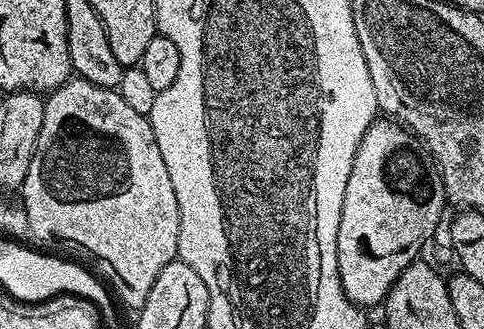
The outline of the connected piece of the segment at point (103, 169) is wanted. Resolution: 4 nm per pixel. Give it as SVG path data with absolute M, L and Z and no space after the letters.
M72 76L70 81L58 85L46 94L43 102L45 119L41 119L41 135L37 135L37 147L33 151L33 159L29 163L29 171L25 175L21 186L23 201L21 207L29 219L30 236L44 241L47 245L56 245L59 249L68 249L76 258L92 257L95 260L94 268L98 276L128 305L132 311L143 308L145 299L149 299L149 291L153 283L157 283L157 275L170 261L176 260L179 255L179 208L177 195L173 191L173 179L169 179L169 170L165 168L165 159L161 159L161 147L157 147L157 139L153 135L149 117L137 114L125 103L118 89L106 89L97 83L89 83L83 77Z

